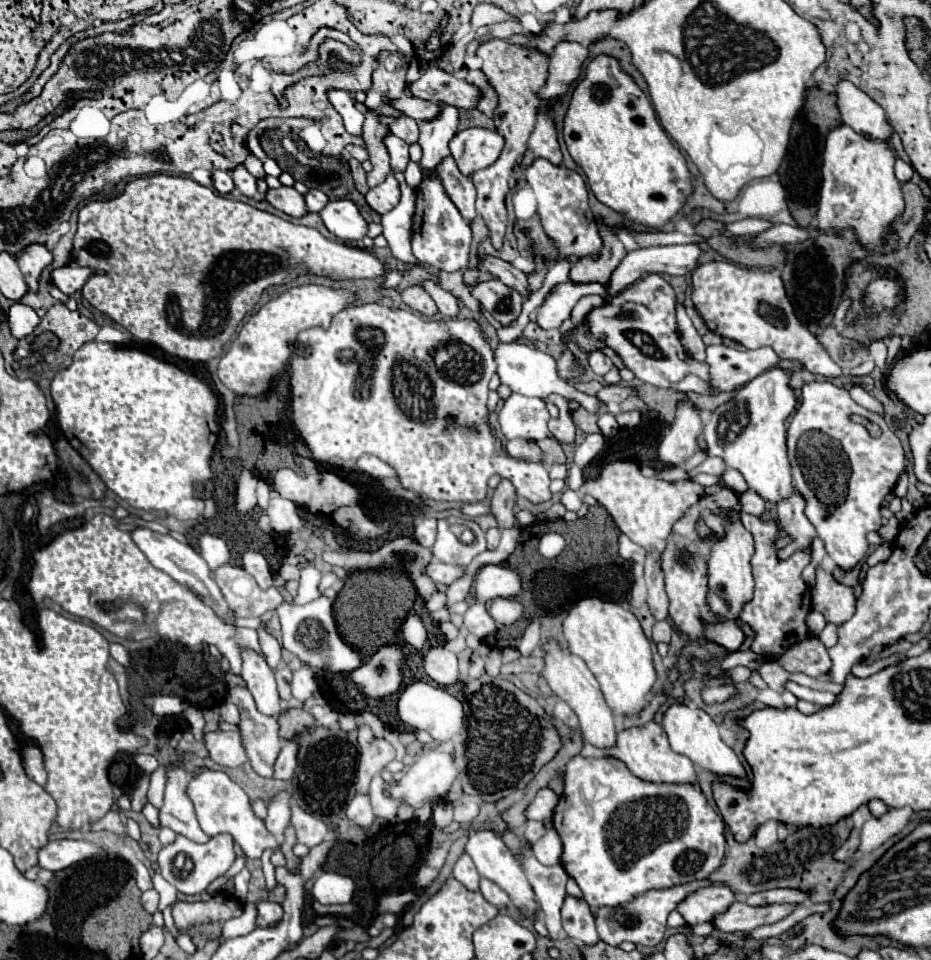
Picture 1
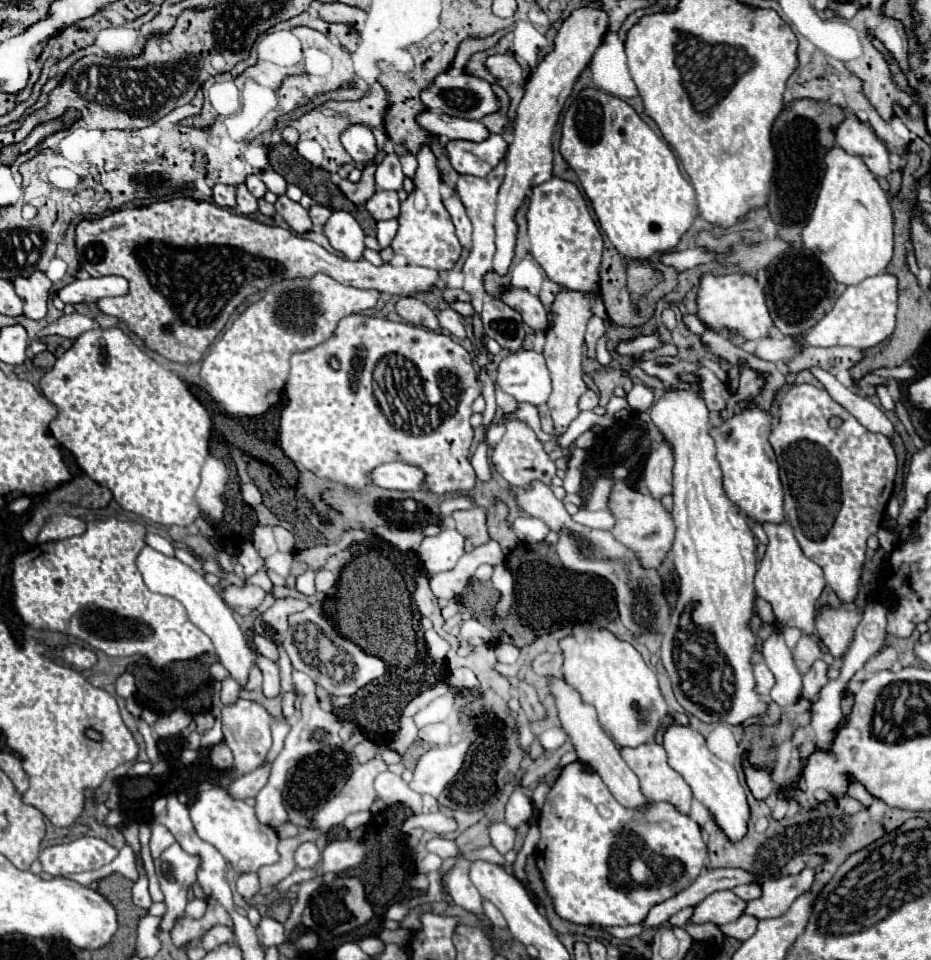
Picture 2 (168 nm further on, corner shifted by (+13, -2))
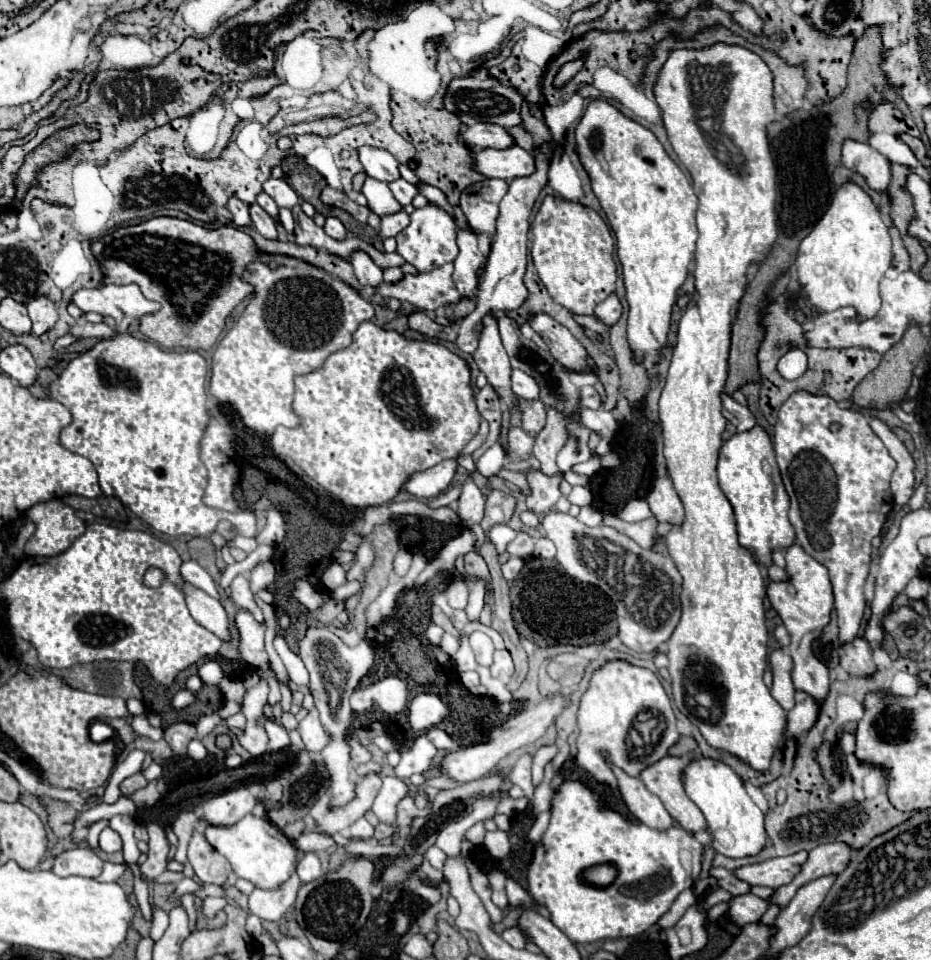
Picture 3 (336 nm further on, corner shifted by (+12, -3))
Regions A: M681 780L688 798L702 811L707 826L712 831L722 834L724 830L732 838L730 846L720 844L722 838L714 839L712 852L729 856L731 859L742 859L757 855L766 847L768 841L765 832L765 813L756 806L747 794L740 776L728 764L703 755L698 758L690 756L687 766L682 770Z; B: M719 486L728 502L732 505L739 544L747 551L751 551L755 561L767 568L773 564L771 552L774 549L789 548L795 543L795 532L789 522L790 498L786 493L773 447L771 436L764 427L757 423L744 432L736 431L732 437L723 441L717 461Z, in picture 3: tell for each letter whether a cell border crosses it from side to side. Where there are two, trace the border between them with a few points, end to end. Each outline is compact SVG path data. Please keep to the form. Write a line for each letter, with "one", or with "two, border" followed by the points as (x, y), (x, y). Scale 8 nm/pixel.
A: one
B: one

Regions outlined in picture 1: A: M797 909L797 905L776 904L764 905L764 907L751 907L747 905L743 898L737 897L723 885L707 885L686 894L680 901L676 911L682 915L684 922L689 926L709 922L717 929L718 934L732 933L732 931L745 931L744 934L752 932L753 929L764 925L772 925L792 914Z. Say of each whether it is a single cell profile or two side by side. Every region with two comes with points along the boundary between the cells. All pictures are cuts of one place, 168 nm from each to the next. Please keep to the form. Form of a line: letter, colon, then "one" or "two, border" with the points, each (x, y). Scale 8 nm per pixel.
A: two, border (739, 898), (735, 899), (724, 910), (718, 912), (710, 922)

